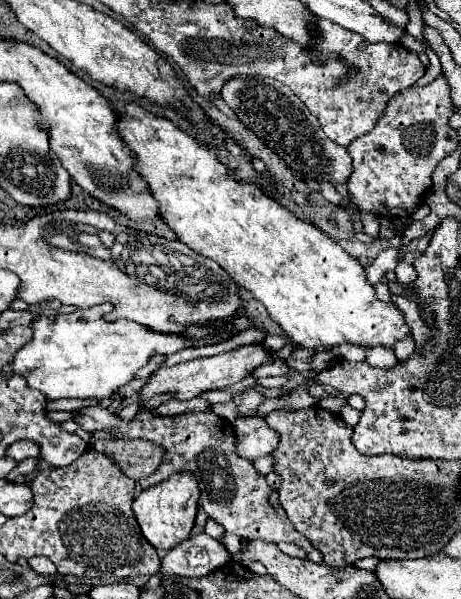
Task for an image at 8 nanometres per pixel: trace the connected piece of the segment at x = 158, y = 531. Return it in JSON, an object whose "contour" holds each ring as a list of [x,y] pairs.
{"contour":[[[177,472],[167,480],[163,480],[161,484],[145,488],[133,500],[133,512],[141,526],[141,532],[157,550],[171,550],[173,546],[189,538],[189,532],[197,516],[197,506],[199,506],[199,484],[191,472]]]}

